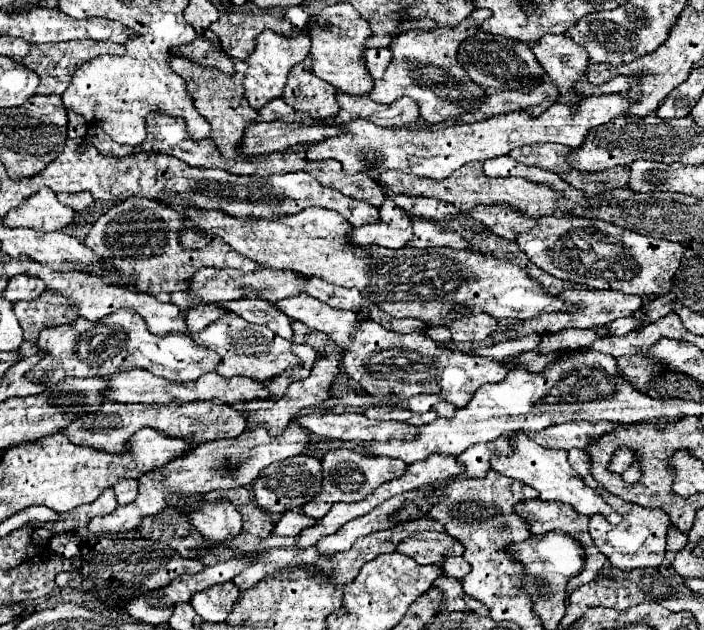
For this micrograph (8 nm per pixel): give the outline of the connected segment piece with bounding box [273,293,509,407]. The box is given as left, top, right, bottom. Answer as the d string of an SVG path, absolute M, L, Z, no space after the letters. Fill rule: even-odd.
M307 293L293 295L291 299L281 299L279 303L273 305L281 309L287 317L299 319L311 329L327 333L331 341L335 341L341 349L345 349L343 355L345 373L351 379L355 379L369 395L375 397L399 395L401 399L407 399L421 393L435 393L435 395L439 393L439 397L443 397L447 403L453 403L455 407L465 407L465 403L473 399L475 391L481 385L501 381L509 371L507 367L503 367L503 363L489 357L439 349L431 337L419 331L403 335L389 331L373 321L363 321L361 325L355 325L357 321L355 311L333 309Z

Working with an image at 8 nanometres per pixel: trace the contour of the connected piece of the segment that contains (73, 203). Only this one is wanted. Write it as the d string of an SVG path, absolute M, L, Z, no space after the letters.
M79 191L79 193L73 193L73 195L57 193L57 199L59 199L63 205L71 207L73 211L85 211L85 209L93 203L93 197L91 197L91 195L87 195L85 191Z

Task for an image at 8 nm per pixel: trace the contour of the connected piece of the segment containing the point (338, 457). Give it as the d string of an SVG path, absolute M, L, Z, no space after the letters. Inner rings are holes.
M331 449L321 457L321 467L323 467L323 479L321 479L323 487L321 487L319 495L315 495L315 499L305 503L305 507L303 507L303 513L313 519L321 519L339 501L357 503L357 501L365 499L379 485L401 477L405 473L407 463L403 463L399 459L365 455L365 453L351 451L351 449Z

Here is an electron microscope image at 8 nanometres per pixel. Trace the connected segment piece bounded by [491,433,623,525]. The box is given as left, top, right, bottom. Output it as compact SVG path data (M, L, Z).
M513 433L511 437L515 437L515 441L517 441L517 449L515 449L515 453L513 455L509 455L509 457L497 457L497 459L493 459L491 461L491 467L495 469L495 471L499 471L501 475L507 475L507 477L511 477L511 479L517 479L517 481L521 481L521 483L527 483L529 487L533 487L533 489L537 489L539 493L541 493L541 499L543 501L561 501L561 503L567 503L567 505L571 505L577 513L581 513L581 515L603 515L609 523L613 523L613 525L617 525L617 523L621 523L621 515L619 513L615 513L605 501L603 501L603 497L595 491L595 489L591 489L591 487L587 487L585 483L583 483L583 479L579 477L579 473L577 471L573 471L573 467L569 465L569 461L567 461L567 451L553 451L553 449L543 449L541 445L537 445L533 439L529 439L527 435L523 435L523 433Z

